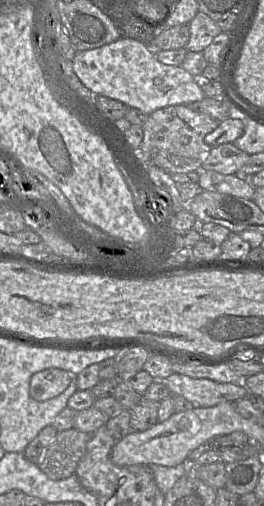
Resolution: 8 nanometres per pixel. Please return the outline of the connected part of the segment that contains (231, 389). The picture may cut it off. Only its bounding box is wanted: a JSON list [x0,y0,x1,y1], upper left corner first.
[162,372,248,408]

